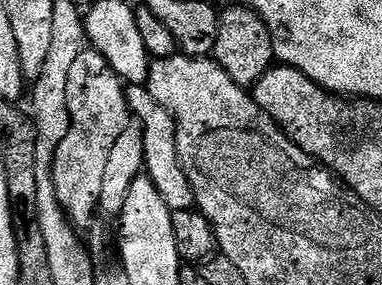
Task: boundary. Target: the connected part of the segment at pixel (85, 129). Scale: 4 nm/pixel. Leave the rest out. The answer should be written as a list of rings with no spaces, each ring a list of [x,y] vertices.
[[[85,50],[74,58],[66,85],[66,102],[70,124],[52,158],[53,190],[68,220],[77,229],[84,230],[98,216],[102,177],[106,161],[110,159],[110,149],[118,142],[118,134],[130,124],[128,93],[124,81],[106,58],[94,50]]]

